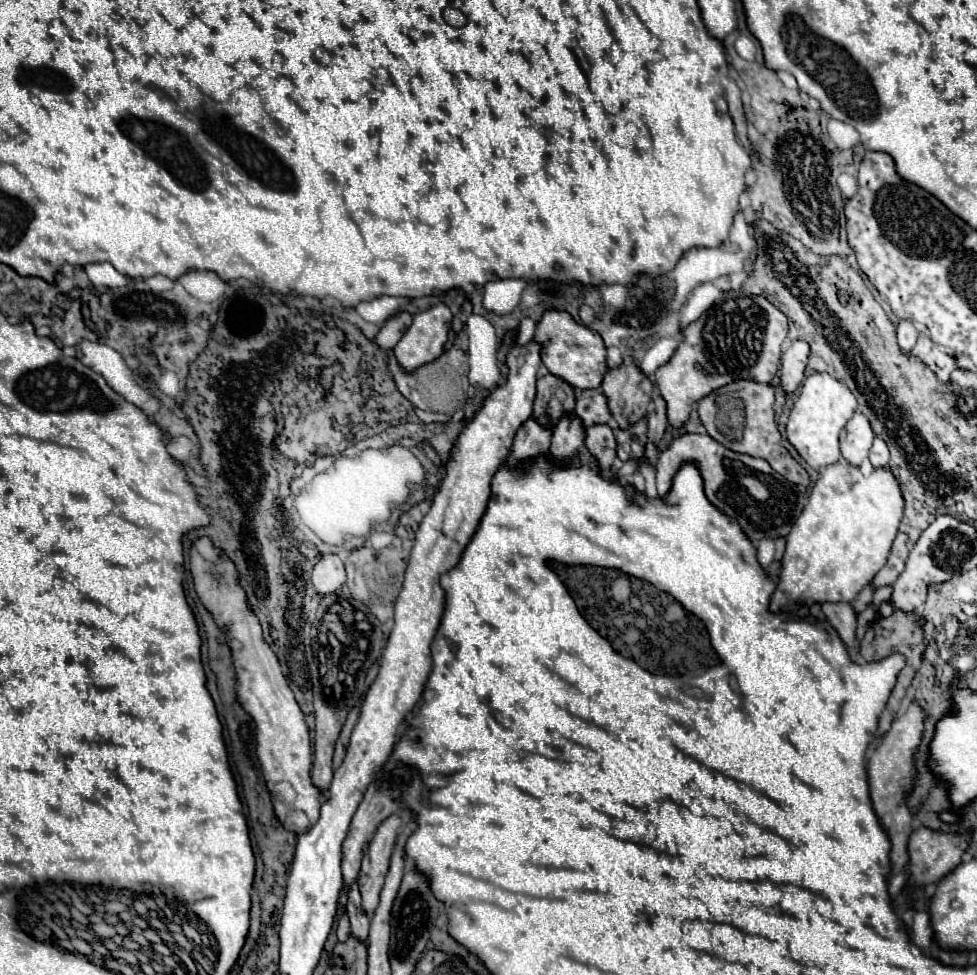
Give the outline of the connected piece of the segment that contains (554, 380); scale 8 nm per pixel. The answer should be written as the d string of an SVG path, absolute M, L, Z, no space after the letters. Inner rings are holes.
M546 374L538 380L538 392L532 418L538 418L542 426L554 430L562 414L574 412L574 388L554 374Z

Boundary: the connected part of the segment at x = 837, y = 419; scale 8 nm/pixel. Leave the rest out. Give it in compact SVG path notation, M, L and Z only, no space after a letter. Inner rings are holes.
M814 372L804 380L800 398L794 402L792 412L788 416L788 424L786 424L788 442L814 470L822 470L824 466L840 460L838 436L840 430L846 426L846 422L852 418L856 408L858 404L854 394L842 382L838 382L830 374Z

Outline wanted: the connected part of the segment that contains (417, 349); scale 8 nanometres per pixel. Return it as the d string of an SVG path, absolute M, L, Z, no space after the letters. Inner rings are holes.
M438 304L414 316L412 326L394 346L394 356L404 370L416 370L422 364L436 360L448 340L452 312Z

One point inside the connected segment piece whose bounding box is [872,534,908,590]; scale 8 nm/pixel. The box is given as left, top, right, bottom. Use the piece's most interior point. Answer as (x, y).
(899, 553)

